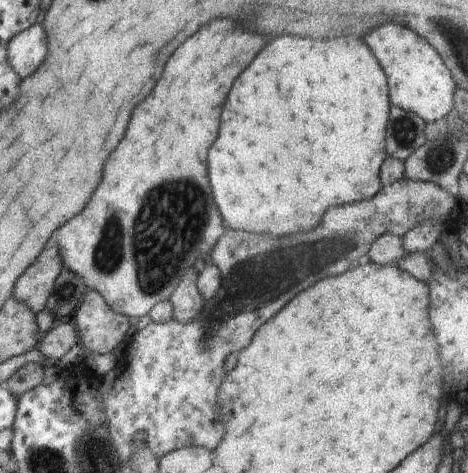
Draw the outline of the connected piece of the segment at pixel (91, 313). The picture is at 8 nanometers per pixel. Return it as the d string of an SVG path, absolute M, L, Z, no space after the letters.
M87 290L75 311L78 344L92 354L115 351L130 327L129 317L115 313L95 291Z

